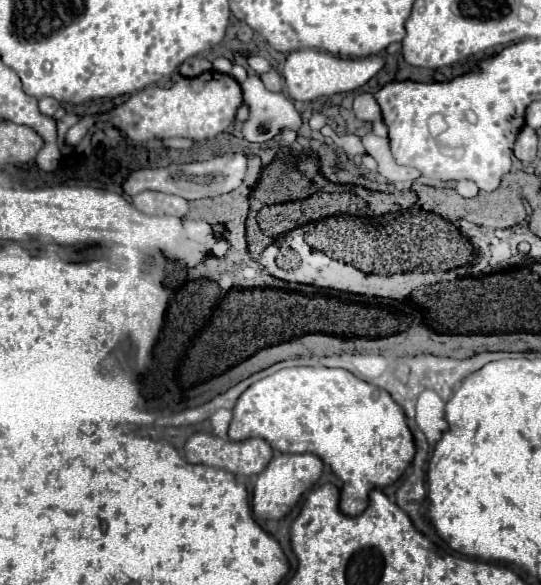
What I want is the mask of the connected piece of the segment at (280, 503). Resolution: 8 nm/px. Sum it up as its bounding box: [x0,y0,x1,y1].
[253,453,323,519]

